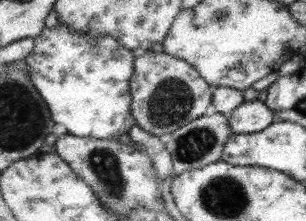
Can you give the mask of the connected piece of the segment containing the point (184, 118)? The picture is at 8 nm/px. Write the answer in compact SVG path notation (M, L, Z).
M164 51L139 52L135 60L130 88L133 91L132 111L137 124L159 138L174 133L194 120L213 111L213 87L190 63Z

